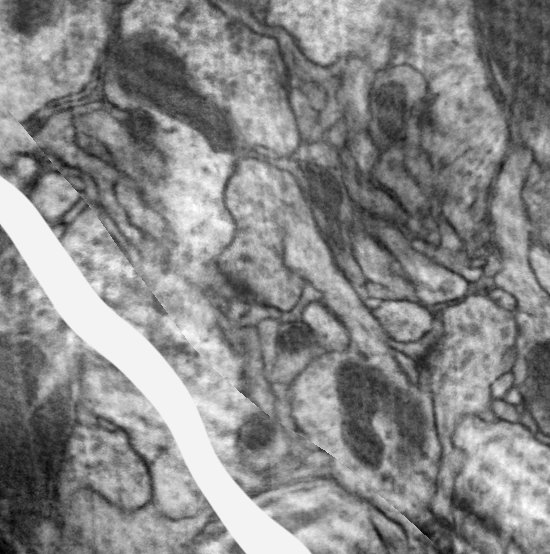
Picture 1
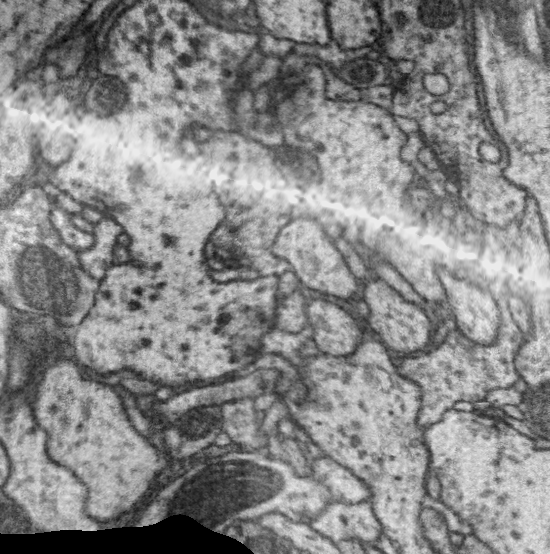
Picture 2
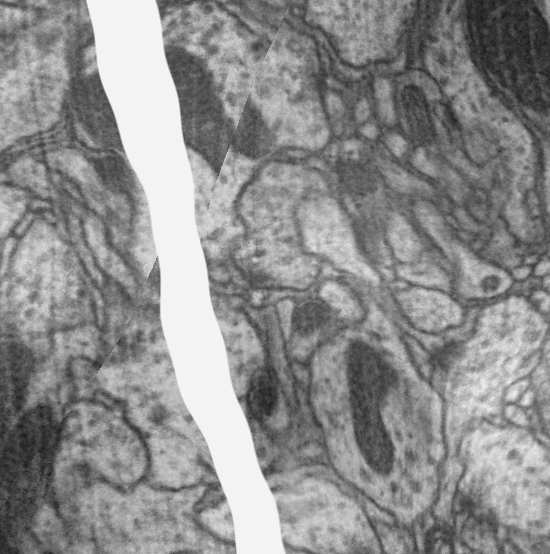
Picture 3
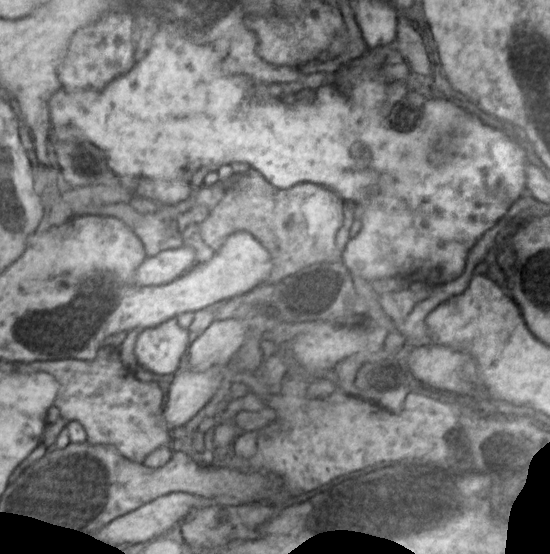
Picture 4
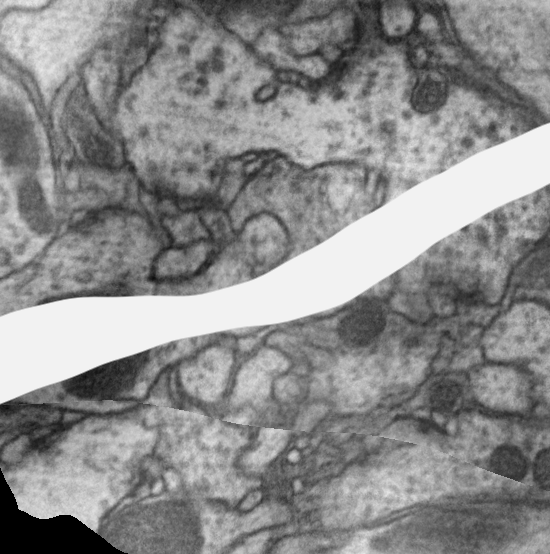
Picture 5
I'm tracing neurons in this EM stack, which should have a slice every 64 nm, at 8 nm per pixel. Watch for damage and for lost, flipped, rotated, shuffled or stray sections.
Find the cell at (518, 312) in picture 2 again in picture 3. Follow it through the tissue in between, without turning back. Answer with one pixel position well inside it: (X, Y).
(544, 303)

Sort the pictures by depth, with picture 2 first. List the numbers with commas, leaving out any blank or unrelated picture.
2, 5, 4, 1, 3

